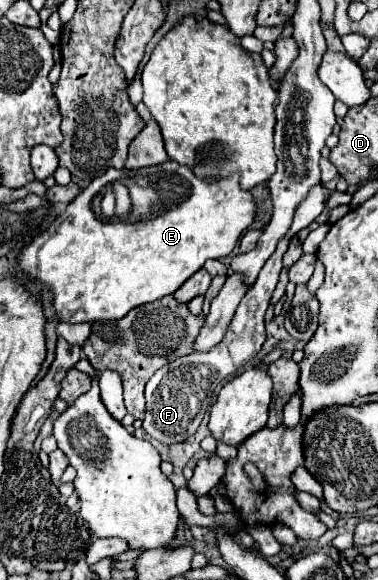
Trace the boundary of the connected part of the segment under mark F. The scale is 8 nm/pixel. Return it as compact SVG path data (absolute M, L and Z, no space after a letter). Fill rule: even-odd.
M319 183L319 185L311 187L309 195L295 209L295 215L293 215L293 221L291 221L291 227L289 227L287 235L283 235L283 239L277 243L277 249L273 251L273 255L267 259L267 263L259 271L257 281L253 283L253 287L241 299L241 303L237 307L237 313L235 313L223 341L219 345L215 345L209 353L191 353L191 355L175 359L173 363L167 363L165 367L157 369L155 375L147 381L147 385L145 385L147 415L143 419L143 429L153 439L157 439L159 443L165 443L165 445L173 445L173 443L181 443L189 435L193 435L197 431L203 415L207 413L207 409L211 405L213 391L225 379L231 379L237 369L241 369L249 359L253 359L261 351L261 345L265 341L265 321L263 321L263 317L265 317L265 311L269 307L271 293L277 285L279 273L283 269L281 257L287 251L289 239L293 235L297 235L299 229L303 229L311 221L315 221L317 215L321 215L323 209L325 209L325 197L323 197L323 185Z

